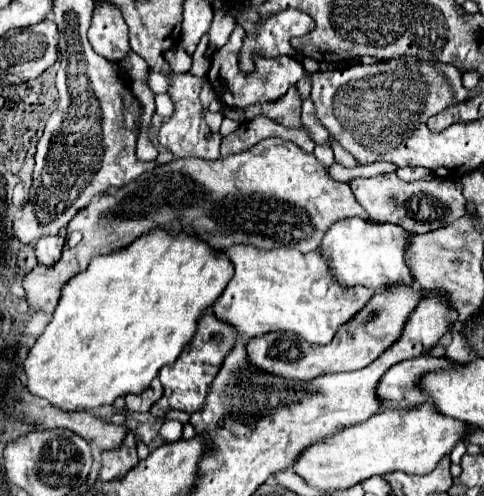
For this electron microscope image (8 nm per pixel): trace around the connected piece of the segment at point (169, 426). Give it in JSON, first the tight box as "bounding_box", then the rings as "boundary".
{"bounding_box":[160,420,182,442],"boundary":[[[168,420],[164,422],[164,426],[160,428],[160,436],[168,442],[172,440],[180,440],[182,438],[182,424],[178,420]]]}

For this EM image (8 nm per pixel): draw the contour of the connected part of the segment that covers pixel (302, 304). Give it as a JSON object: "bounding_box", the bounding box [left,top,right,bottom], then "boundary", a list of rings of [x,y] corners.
{"bounding_box":[212,248,370,344],"boundary":[[[226,248],[224,254],[234,262],[236,272],[212,310],[248,338],[284,330],[296,332],[312,344],[328,344],[338,328],[350,322],[370,300],[370,288],[340,286],[336,278],[330,278],[328,264],[318,250],[302,254],[290,248]]]}

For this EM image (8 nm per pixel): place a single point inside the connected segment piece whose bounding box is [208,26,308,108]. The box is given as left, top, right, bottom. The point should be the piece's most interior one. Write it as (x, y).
(271, 78)

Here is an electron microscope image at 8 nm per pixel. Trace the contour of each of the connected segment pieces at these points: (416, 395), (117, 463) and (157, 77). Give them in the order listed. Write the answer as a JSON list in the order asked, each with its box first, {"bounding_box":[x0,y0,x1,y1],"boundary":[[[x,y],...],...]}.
[{"bounding_box":[380,356,460,408],"boundary":[[[420,356],[412,360],[404,360],[384,374],[380,380],[380,398],[384,400],[384,408],[412,408],[428,400],[428,392],[424,392],[422,378],[428,372],[436,372],[442,368],[456,368],[460,362],[450,358],[434,358],[434,356]]]},{"bounding_box":[100,430,138,480],"boundary":[[[128,430],[124,442],[116,450],[104,450],[102,452],[102,468],[100,468],[100,480],[114,480],[128,472],[132,466],[138,464],[136,454],[136,438],[134,432]]]},{"bounding_box":[148,71,168,94],"boundary":[[[151,71],[148,77],[148,85],[154,94],[166,93],[168,90],[168,77]]]}]

